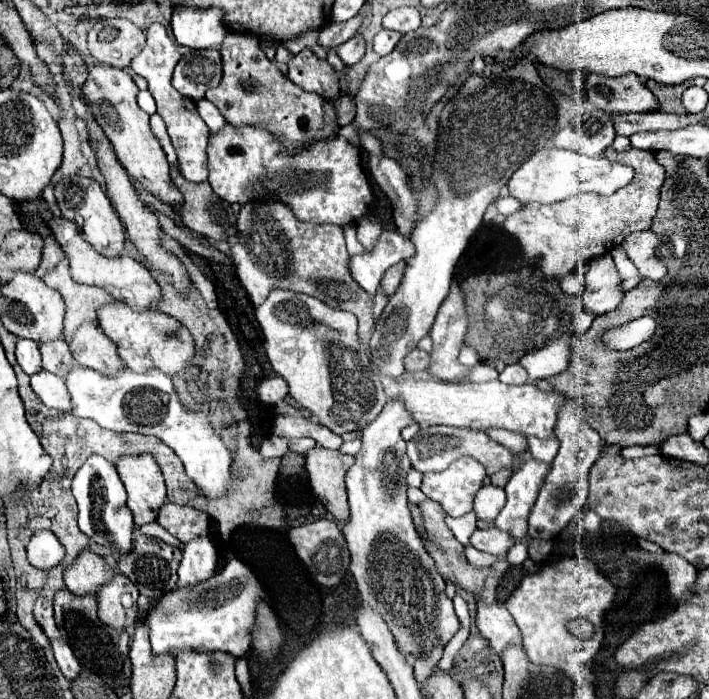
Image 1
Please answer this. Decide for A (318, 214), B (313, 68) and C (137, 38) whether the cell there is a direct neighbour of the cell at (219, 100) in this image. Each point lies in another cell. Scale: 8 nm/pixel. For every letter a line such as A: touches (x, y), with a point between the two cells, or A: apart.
A: touches (277, 139)
B: touches (308, 90)
C: apart

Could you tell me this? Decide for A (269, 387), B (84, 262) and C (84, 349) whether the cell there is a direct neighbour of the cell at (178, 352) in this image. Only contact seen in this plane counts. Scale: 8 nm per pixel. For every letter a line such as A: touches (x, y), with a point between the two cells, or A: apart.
A: apart
B: touches (131, 307)
C: touches (112, 342)

